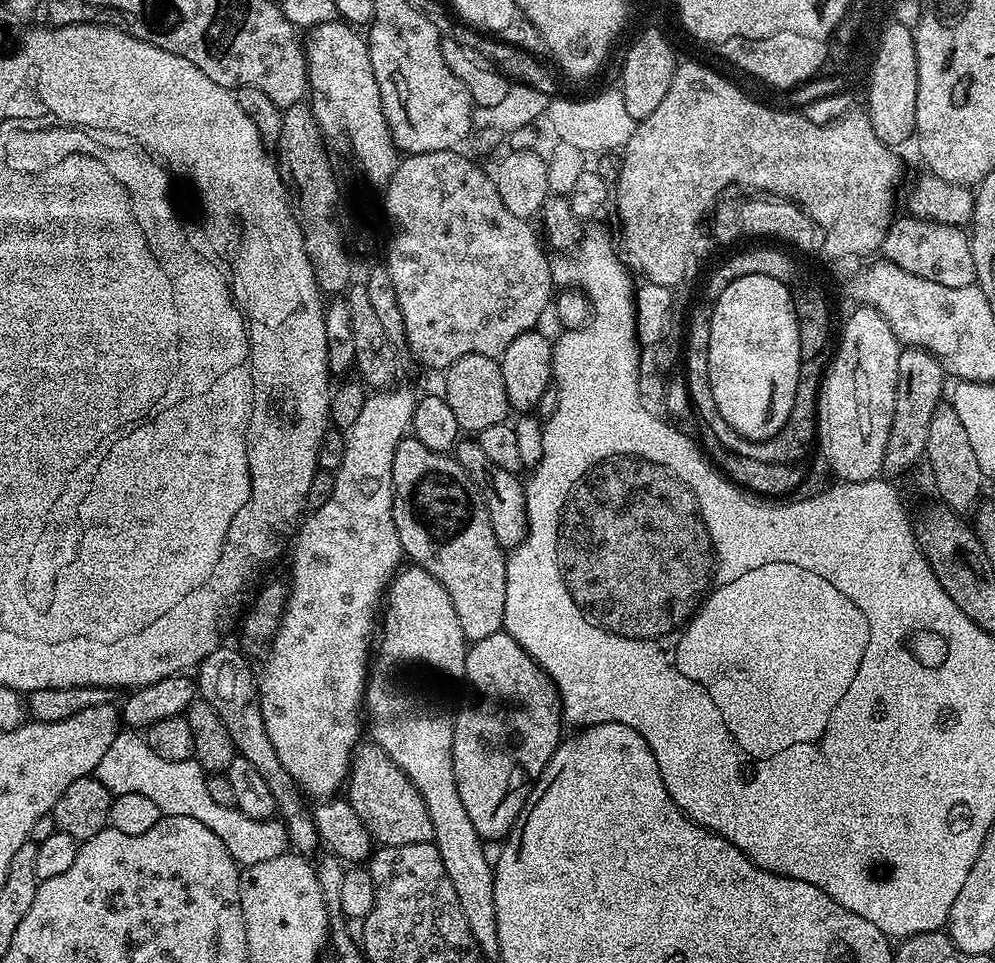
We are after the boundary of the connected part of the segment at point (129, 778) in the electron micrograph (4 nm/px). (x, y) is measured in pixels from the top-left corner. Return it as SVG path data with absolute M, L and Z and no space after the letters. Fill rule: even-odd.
M121 730L114 742L110 742L110 750L102 754L102 762L98 762L94 775L113 797L142 794L150 798L163 815L185 816L202 822L202 826L214 830L214 834L222 838L222 846L230 850L237 865L266 862L268 858L282 855L289 847L287 830L279 819L255 820L237 807L218 806L206 791L208 776L199 762L194 758L186 762L166 762L166 758L158 758L139 731Z

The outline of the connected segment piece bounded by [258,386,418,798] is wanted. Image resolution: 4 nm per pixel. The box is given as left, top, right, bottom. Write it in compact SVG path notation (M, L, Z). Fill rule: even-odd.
M400 386L373 391L367 397L365 405L362 406L362 411L359 413L359 417L355 419L352 428L347 430L348 453L345 454L344 461L341 462L340 469L336 472L336 481L330 484L330 490L336 494L336 500L332 500L332 504L336 504L336 532L332 532L332 524L328 524L328 528L320 528L320 564L296 564L296 585L290 588L288 603L284 606L284 616L280 620L280 629L276 631L275 637L267 649L269 660L265 662L264 669L258 672L262 720L265 723L270 742L273 743L274 751L278 754L282 766L286 768L286 773L292 776L296 785L299 785L308 796L310 794L316 796L315 798L335 797L339 793L336 791L339 788L341 791L345 787L348 779L348 769L352 767L352 758L356 746L362 740L360 728L362 732L364 689L368 683L370 649L373 647L374 633L378 628L378 613L385 603L388 585L392 583L396 573L402 567L402 557L404 556L398 538L398 530L394 526L394 510L392 509L394 450L398 450L401 440L405 439L406 433L409 431L417 401L417 394L415 395L408 388L400 388Z

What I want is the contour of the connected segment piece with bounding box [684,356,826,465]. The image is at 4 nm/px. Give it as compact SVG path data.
M812 356L803 361L802 375L800 385L796 391L794 398L794 406L790 410L790 418L786 418L786 422L782 426L782 430L778 430L778 434L774 434L769 440L747 440L745 436L739 436L730 426L730 422L726 422L726 418L722 418L722 414L718 414L718 406L714 402L714 394L710 386L710 378L704 380L704 372L690 372L684 368L684 378L688 386L688 394L691 400L691 407L694 409L695 415L700 415L699 423L708 427L707 431L714 437L718 438L718 442L722 442L722 446L726 446L729 452L737 452L738 454L746 454L746 458L755 458L757 462L778 462L779 464L799 465L800 460L807 461L813 455L814 445L817 443L816 437L816 400L820 396L820 382L822 379L822 369L825 367L826 360L820 356Z

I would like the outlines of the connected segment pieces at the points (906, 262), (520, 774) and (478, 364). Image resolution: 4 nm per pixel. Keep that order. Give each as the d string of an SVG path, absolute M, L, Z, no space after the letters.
M911 214L897 215L884 235L882 256L910 274L950 287L976 284L976 259L969 233L955 224L939 224L933 220L920 220Z
M503 630L475 641L464 663L464 705L454 712L454 782L481 840L503 841L511 832L536 779L562 739L556 683Z
M466 354L443 373L444 400L454 410L458 426L468 434L477 434L490 426L498 426L509 419L510 409L506 398L506 382L502 382L500 361L495 356Z

